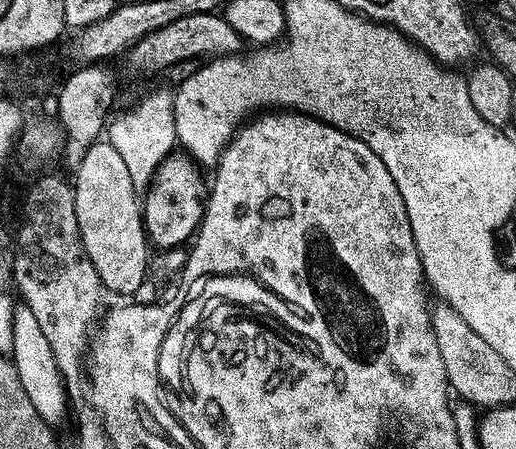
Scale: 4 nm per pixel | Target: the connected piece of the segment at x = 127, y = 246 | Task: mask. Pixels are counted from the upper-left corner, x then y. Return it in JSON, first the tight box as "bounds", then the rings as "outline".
{"bounds":[74,140,150,295],"outline":[[[98,140],[74,167],[74,174],[76,174],[76,178],[74,177],[76,215],[86,256],[90,256],[90,264],[94,264],[100,283],[109,295],[132,294],[143,284],[148,270],[150,274],[150,258],[148,262],[150,243],[147,234],[144,233],[142,202],[136,186],[130,180],[130,171],[126,169],[122,156],[118,156],[118,151],[107,140]]]}

